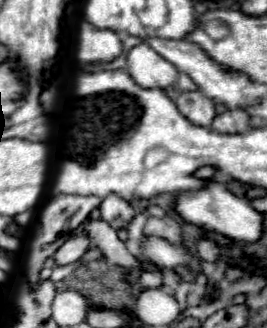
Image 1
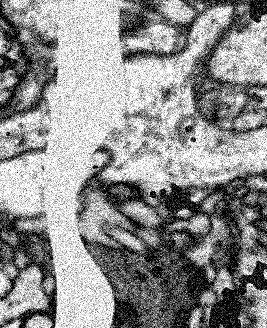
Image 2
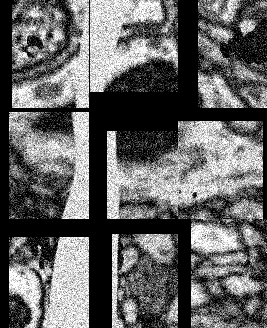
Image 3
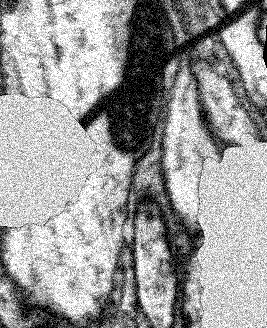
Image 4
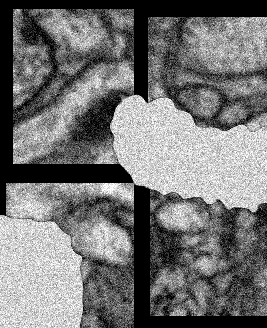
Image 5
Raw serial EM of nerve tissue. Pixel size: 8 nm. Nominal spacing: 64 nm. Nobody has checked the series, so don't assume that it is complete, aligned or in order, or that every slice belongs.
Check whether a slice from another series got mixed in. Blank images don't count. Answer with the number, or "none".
4

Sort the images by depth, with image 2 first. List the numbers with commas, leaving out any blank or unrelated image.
2, 5, 3, 1

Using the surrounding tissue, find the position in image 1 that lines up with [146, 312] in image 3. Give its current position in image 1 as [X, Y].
[93, 309]

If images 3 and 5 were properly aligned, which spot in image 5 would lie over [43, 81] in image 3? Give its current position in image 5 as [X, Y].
[43, 114]

